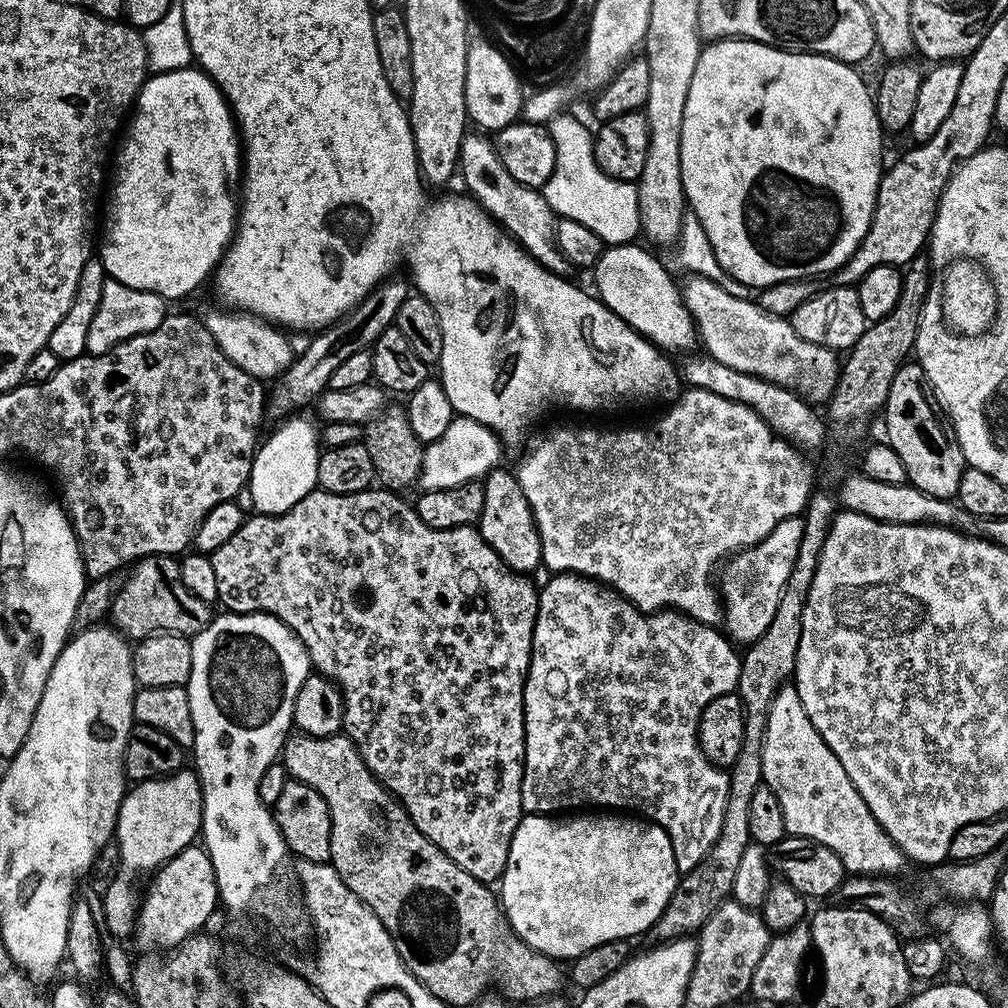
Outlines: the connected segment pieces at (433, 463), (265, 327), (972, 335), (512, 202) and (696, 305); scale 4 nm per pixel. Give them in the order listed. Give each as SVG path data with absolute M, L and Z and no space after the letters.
M456 416L450 426L446 426L446 434L425 447L419 487L429 492L483 481L489 472L501 467L500 447L502 441L489 425L480 424L477 420L465 416Z
M220 310L203 317L202 323L208 329L214 342L242 370L246 370L252 377L268 382L268 379L279 378L291 366L294 359L292 344L283 336L281 329L271 322L265 322L261 317L251 312L239 310Z
M950 254L946 260L940 260L938 266L930 266L930 279L934 282L934 294L938 294L938 322L942 330L952 338L952 340L970 340L976 342L980 338L988 338L988 334L994 332L998 320L1000 320L1000 292L998 284L994 278L992 268L978 256L972 254Z
M465 135L460 147L459 175L464 175L464 184L469 188L471 199L479 204L493 221L507 235L511 236L533 260L539 261L544 268L559 271L563 265L563 257L557 249L556 223L558 217L552 211L541 189L532 188L528 184L518 182L510 170L500 161L499 151L487 135Z
M701 276L687 277L682 303L696 325L707 355L740 373L791 387L811 404L825 403L840 376L839 355L830 348L806 342L785 317L774 316L751 299L735 298L717 283Z

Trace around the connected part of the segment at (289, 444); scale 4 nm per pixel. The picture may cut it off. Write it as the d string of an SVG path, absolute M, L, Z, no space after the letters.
M288 418L279 425L280 428L268 441L257 447L252 458L252 472L248 475L247 495L252 495L252 504L257 513L277 516L290 510L306 494L317 487L318 462L322 451L318 439L318 428L308 420Z

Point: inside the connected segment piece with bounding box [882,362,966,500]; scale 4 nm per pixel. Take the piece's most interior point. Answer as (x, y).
(934, 462)

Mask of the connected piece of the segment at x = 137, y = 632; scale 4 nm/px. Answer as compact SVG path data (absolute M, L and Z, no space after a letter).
M142 556L131 565L130 571L128 577L123 577L110 611L111 623L129 641L139 642L162 632L191 638L213 620L213 605L202 602L202 598L182 582L180 560L176 556Z

